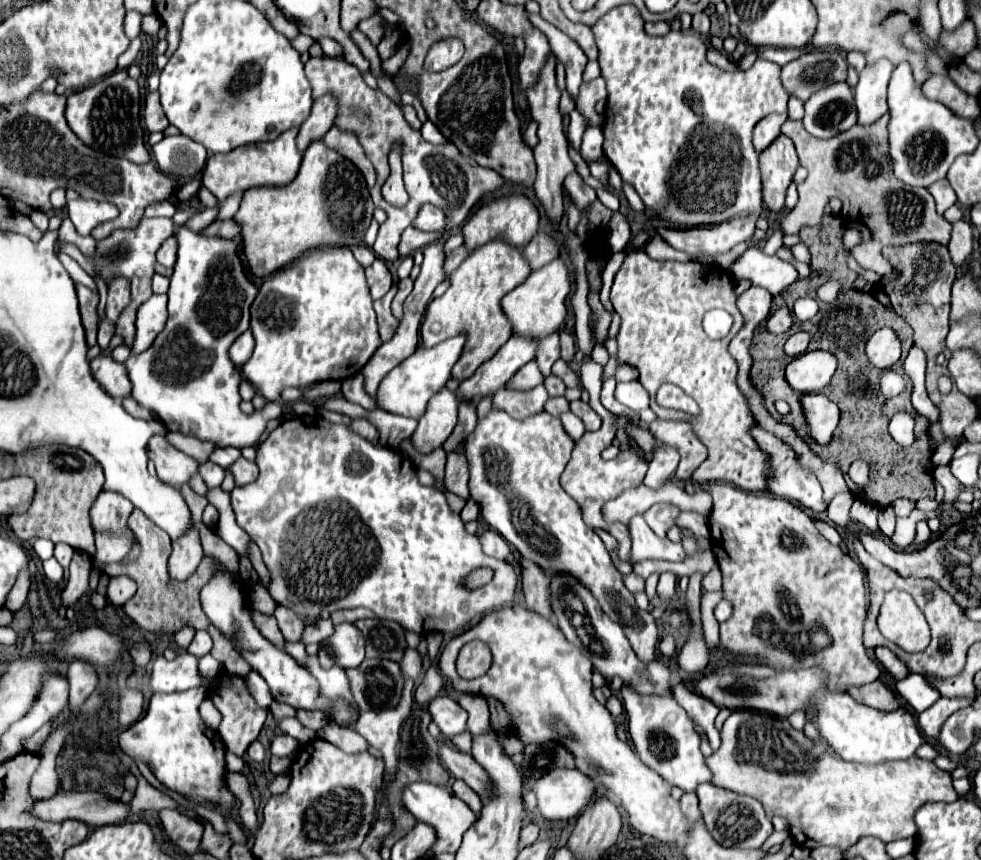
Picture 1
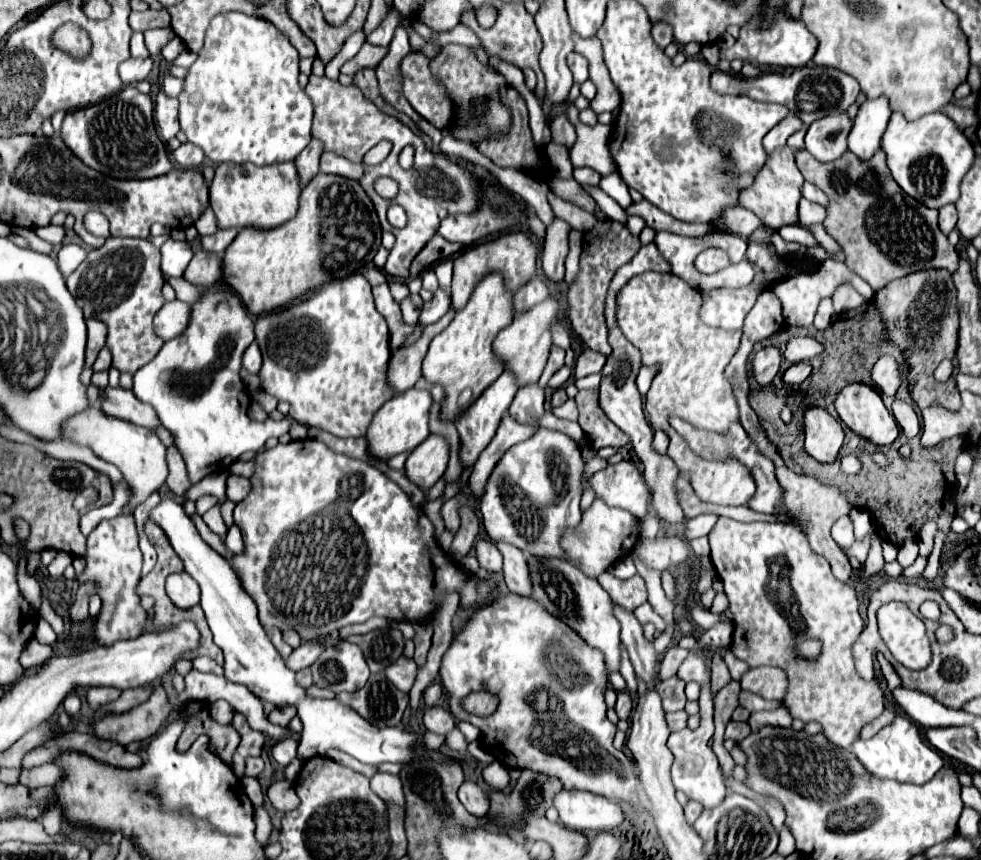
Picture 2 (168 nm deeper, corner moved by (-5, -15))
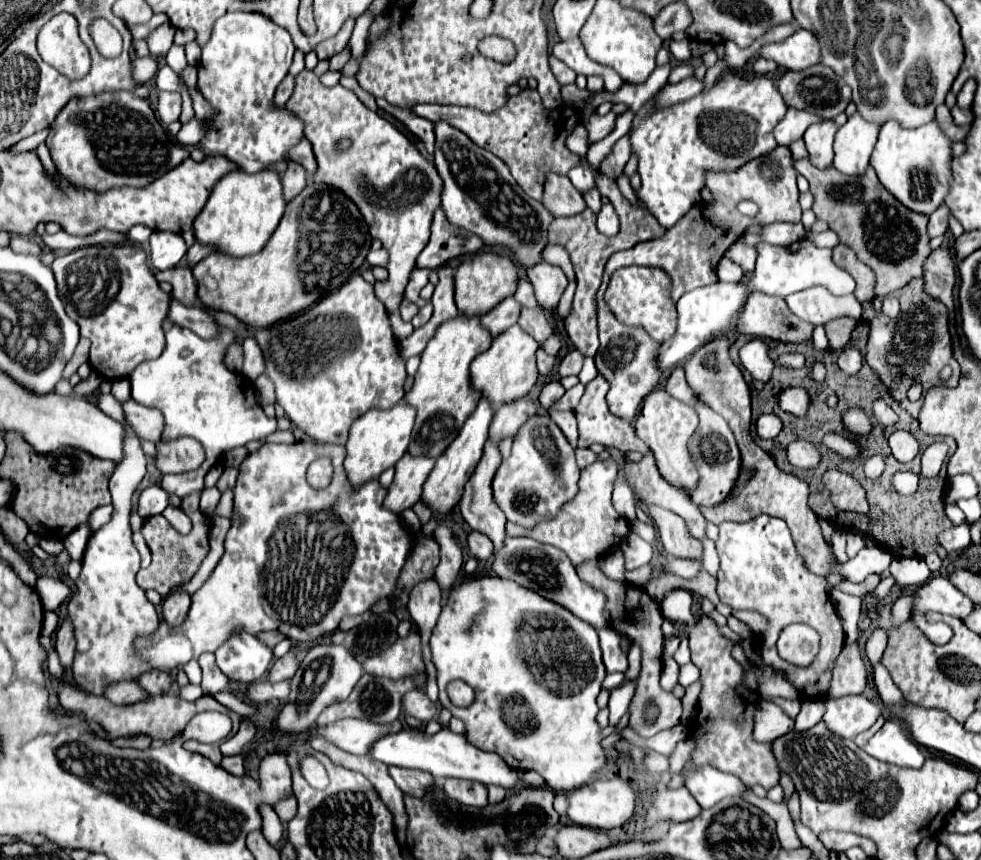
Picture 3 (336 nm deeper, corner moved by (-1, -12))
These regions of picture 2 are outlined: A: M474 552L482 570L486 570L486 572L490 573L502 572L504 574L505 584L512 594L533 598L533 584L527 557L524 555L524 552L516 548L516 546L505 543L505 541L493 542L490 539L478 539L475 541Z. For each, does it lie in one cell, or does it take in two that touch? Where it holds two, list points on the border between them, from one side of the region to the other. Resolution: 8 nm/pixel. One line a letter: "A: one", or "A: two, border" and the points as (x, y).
A: two, border (494, 542), (502, 557), (503, 572)

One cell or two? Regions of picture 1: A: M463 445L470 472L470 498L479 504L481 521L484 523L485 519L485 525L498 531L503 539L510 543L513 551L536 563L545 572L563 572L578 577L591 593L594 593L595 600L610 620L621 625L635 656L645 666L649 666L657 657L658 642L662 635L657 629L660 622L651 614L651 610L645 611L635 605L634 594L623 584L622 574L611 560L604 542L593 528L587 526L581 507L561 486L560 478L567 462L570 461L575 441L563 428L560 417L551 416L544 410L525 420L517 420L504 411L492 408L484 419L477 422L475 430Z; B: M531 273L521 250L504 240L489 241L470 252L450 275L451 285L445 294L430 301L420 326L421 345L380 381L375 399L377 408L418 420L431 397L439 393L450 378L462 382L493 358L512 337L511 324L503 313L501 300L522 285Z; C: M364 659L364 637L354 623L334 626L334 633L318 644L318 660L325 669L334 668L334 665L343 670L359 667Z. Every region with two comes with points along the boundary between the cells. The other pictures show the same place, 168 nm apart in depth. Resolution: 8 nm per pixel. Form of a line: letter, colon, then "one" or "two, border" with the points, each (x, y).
A: one
B: two, border (420, 345), (433, 346), (458, 334), (465, 337), (461, 352), (450, 371), (451, 377)
C: one

